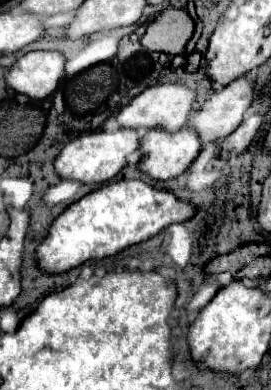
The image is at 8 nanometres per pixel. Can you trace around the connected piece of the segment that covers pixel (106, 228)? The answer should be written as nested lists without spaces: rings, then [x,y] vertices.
[[[119,180],[119,182],[109,182],[105,186],[101,186],[99,190],[89,192],[87,196],[83,196],[79,202],[73,202],[49,228],[47,238],[39,244],[37,248],[37,262],[43,270],[47,272],[67,272],[87,260],[97,260],[97,258],[105,258],[111,254],[121,252],[123,248],[131,246],[131,244],[139,244],[145,242],[149,238],[153,238],[155,234],[159,234],[165,226],[175,224],[175,222],[185,222],[189,218],[193,218],[197,212],[197,206],[183,202],[181,198],[177,198],[171,190],[161,190],[157,186],[147,184],[145,180]]]

